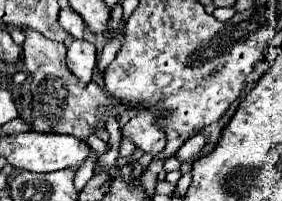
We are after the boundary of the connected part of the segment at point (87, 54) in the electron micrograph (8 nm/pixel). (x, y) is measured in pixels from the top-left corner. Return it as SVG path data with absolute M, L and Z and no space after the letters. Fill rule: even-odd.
M72 40L66 56L68 70L84 82L90 82L96 70L96 48L86 40Z

